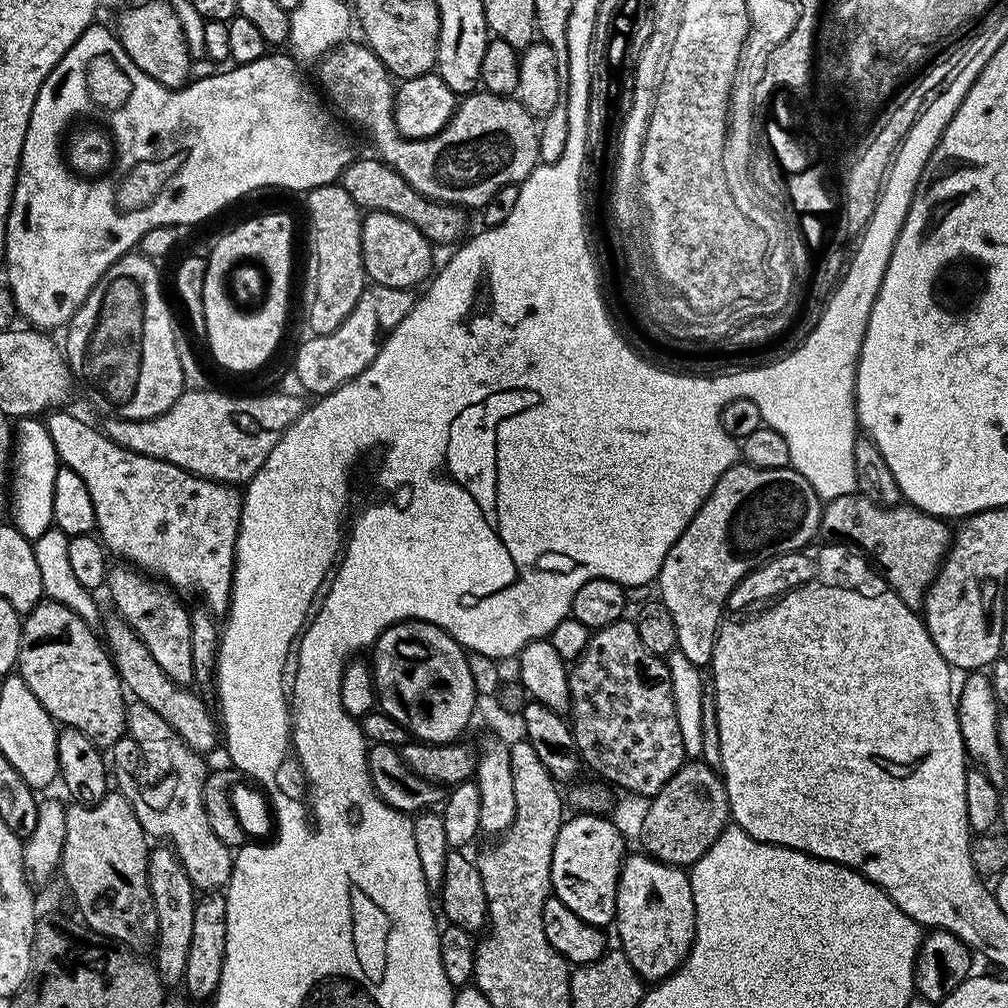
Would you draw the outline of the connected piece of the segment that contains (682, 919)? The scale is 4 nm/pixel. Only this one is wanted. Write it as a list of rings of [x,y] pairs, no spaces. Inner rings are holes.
[[[647,854],[629,855],[620,869],[620,881],[616,887],[616,915],[614,929],[620,935],[619,947],[628,956],[628,961],[645,982],[659,982],[680,969],[692,948],[696,933],[696,907],[692,897],[692,882],[685,869],[675,864],[661,864]]]

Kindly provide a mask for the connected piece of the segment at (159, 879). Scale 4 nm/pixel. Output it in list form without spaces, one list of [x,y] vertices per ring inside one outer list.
[[[156,846],[148,853],[148,889],[152,895],[151,911],[156,912],[154,920],[154,940],[156,936],[156,960],[154,967],[161,980],[169,986],[179,985],[186,974],[186,964],[190,953],[190,942],[193,937],[193,925],[196,903],[198,901],[197,889],[193,888],[182,862],[176,853],[168,846]]]

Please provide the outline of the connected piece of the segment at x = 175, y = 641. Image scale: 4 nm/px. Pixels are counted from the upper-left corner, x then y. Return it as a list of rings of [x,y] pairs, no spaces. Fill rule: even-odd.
[[[113,567],[109,571],[106,581],[106,592],[112,595],[112,600],[116,603],[117,610],[121,612],[117,613],[126,618],[126,623],[132,627],[136,637],[144,643],[146,650],[150,650],[150,654],[154,654],[154,662],[158,662],[158,666],[162,666],[162,670],[175,684],[181,686],[191,685],[194,680],[194,673],[192,670],[192,617],[189,609],[184,609],[183,602],[179,600],[181,597],[159,579],[152,579],[135,567],[123,567]]]

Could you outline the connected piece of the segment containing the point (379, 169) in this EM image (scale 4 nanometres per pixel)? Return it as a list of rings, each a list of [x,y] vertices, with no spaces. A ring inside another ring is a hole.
[[[379,158],[372,160],[353,159],[352,163],[344,169],[342,183],[346,194],[354,198],[354,202],[362,210],[368,212],[389,212],[414,226],[433,245],[455,245],[464,232],[465,209],[450,204],[441,204],[438,200],[431,200],[423,196],[402,174],[398,174],[389,164]],[[457,239],[457,240],[456,240]]]

